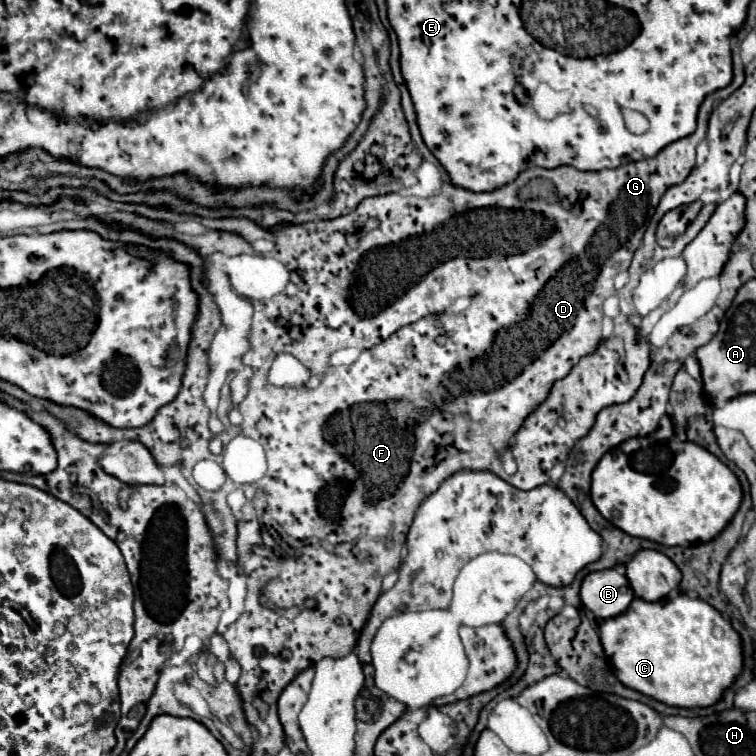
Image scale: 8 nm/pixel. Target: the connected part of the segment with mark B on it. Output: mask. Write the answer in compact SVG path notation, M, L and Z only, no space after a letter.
M604 569L592 571L584 577L580 599L598 619L608 619L626 611L634 599L634 591L624 575L614 569Z

